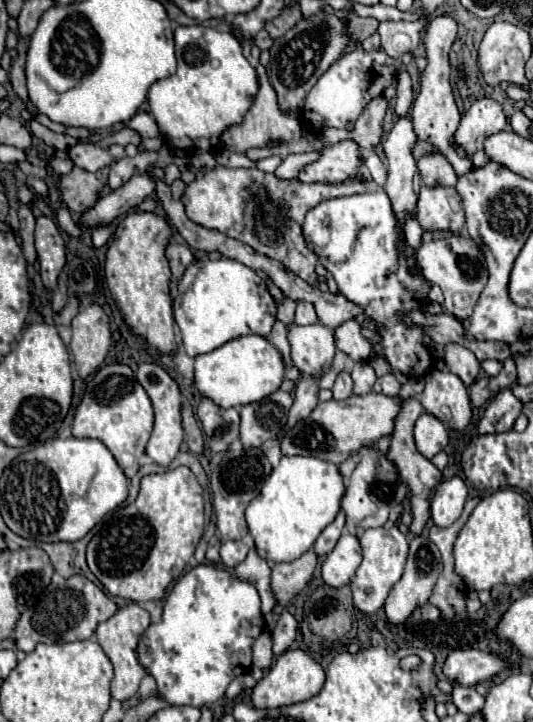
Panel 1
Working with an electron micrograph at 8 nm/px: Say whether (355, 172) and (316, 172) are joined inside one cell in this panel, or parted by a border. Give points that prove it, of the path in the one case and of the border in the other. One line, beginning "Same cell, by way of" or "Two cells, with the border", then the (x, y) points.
Same cell, by way of (325, 164)

